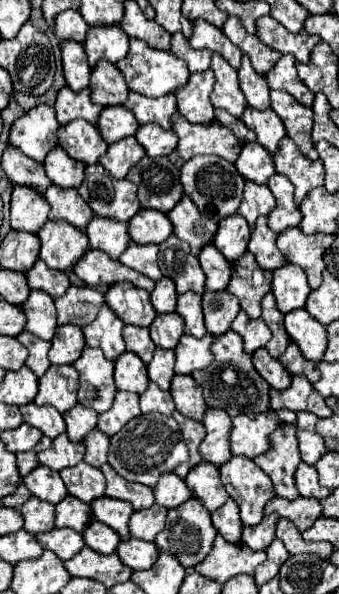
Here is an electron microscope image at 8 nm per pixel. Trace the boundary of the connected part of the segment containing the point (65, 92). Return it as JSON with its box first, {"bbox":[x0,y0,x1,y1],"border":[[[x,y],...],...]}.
{"bbox":[55,87,101,125],"border":[[[63,87],[57,93],[55,101],[55,111],[57,111],[57,121],[61,125],[73,121],[73,119],[87,119],[89,123],[97,123],[97,117],[101,113],[101,105],[95,105],[91,101],[91,89],[83,91],[73,91],[69,87]]]}

